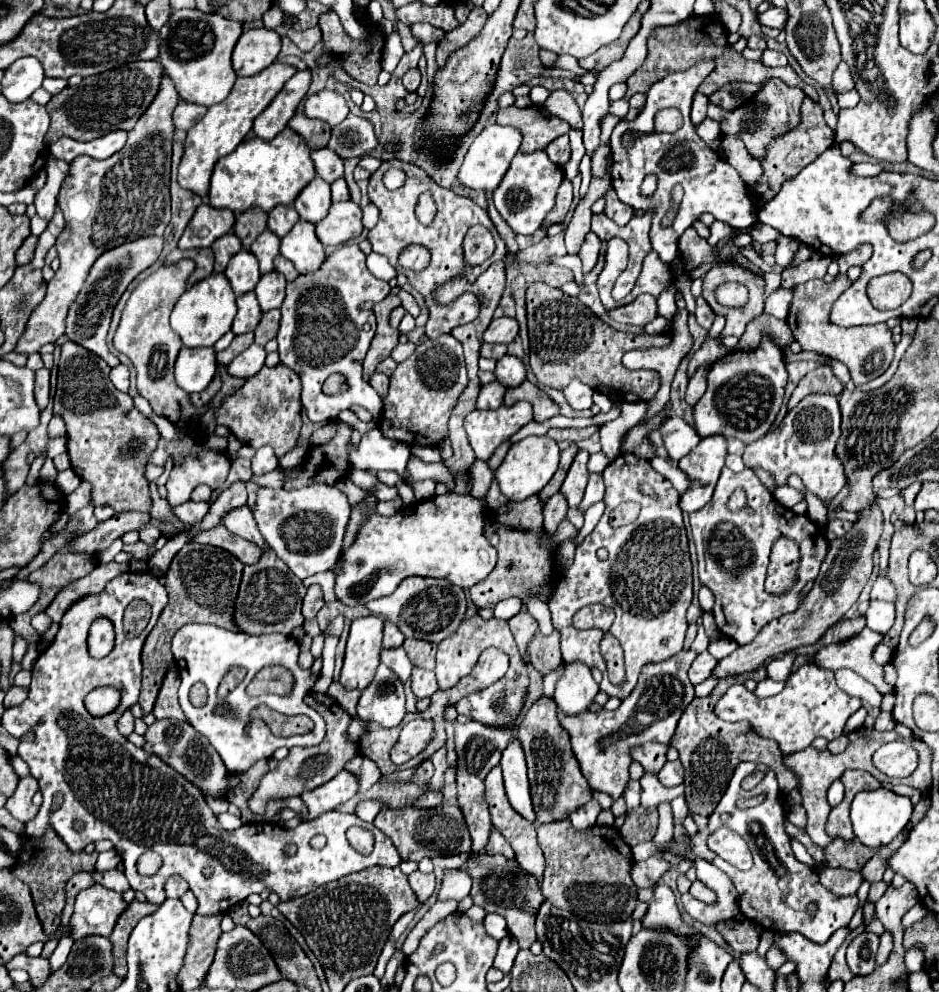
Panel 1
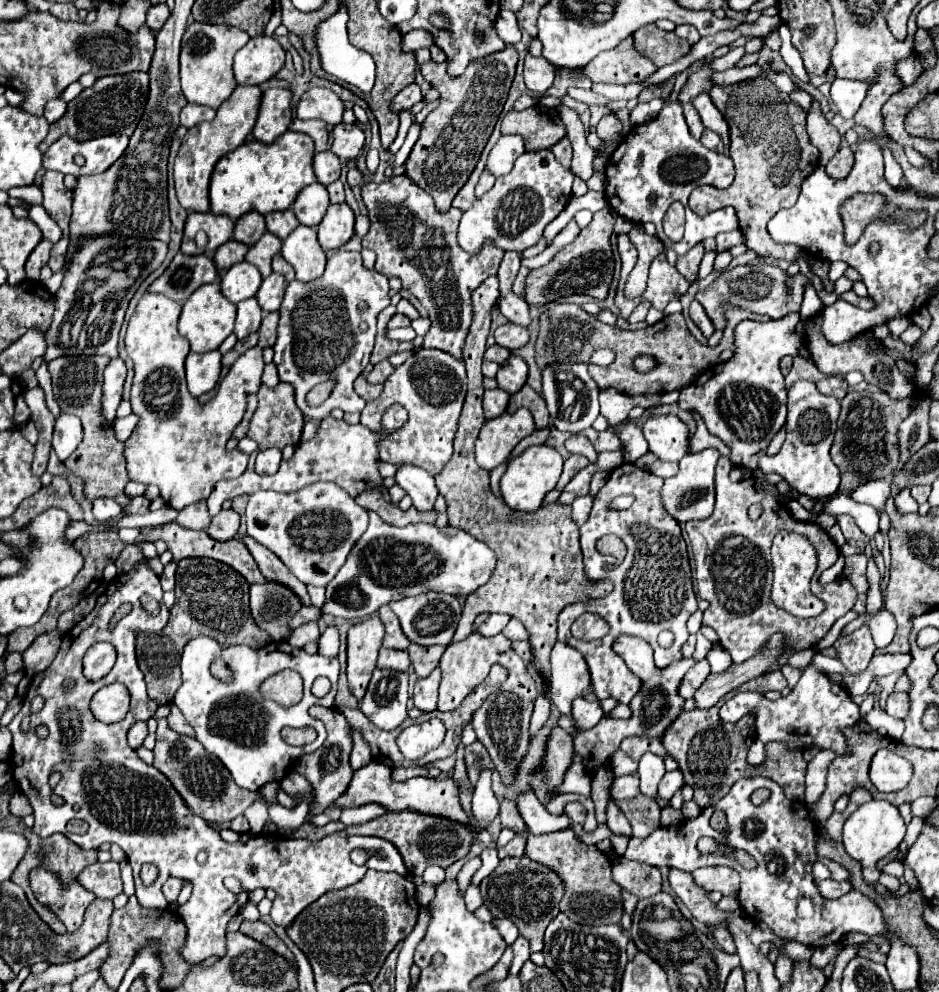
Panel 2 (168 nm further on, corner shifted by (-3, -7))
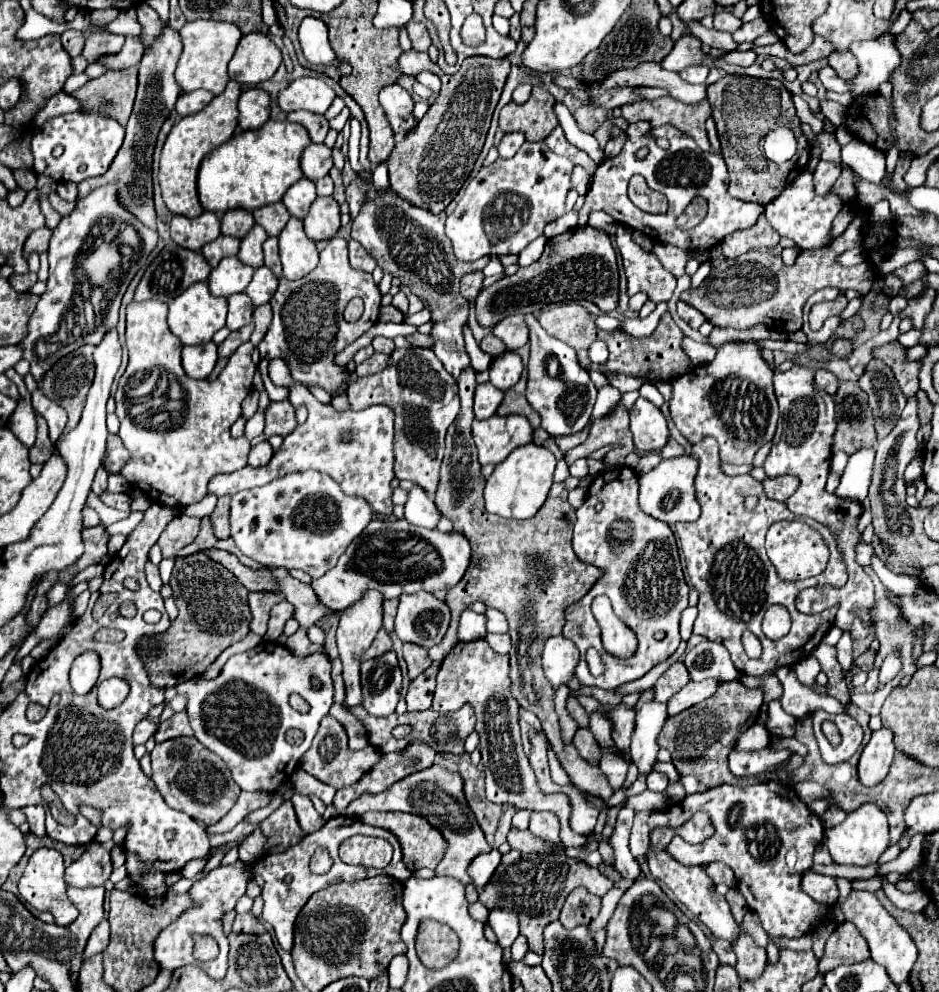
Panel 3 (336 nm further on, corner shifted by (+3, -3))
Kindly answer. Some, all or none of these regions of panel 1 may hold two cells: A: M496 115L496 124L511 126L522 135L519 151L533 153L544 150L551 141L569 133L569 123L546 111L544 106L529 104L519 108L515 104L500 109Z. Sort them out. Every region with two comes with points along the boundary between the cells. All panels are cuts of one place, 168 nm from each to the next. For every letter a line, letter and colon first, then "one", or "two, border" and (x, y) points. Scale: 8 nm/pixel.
A: one

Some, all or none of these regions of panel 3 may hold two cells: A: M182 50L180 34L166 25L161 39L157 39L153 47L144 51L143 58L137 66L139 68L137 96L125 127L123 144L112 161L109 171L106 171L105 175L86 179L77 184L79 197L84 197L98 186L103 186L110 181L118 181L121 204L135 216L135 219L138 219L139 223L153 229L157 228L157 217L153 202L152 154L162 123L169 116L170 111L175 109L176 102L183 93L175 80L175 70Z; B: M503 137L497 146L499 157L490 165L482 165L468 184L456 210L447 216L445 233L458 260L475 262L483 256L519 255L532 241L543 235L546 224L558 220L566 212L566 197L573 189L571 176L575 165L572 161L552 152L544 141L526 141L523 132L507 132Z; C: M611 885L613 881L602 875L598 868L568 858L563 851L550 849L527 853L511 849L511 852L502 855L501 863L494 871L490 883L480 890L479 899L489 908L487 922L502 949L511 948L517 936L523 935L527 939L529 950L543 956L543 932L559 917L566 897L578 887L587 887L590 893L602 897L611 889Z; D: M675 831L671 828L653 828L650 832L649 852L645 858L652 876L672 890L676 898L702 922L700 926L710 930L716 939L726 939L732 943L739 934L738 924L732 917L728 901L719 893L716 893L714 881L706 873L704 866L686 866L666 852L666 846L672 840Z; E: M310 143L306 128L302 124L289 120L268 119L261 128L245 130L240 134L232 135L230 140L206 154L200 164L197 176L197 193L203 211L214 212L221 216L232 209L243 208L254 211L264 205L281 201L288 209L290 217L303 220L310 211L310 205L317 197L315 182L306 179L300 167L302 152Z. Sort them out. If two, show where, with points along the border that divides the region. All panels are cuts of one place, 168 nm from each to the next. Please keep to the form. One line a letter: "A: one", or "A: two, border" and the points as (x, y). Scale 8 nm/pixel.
A: one
B: two, border (525, 140), (509, 157), (499, 157)
C: two, border (489, 910), (493, 907), (499, 907), (513, 912), (518, 918), (520, 934)
D: one
E: two, border (303, 177), (298, 179), (283, 194), (281, 200)

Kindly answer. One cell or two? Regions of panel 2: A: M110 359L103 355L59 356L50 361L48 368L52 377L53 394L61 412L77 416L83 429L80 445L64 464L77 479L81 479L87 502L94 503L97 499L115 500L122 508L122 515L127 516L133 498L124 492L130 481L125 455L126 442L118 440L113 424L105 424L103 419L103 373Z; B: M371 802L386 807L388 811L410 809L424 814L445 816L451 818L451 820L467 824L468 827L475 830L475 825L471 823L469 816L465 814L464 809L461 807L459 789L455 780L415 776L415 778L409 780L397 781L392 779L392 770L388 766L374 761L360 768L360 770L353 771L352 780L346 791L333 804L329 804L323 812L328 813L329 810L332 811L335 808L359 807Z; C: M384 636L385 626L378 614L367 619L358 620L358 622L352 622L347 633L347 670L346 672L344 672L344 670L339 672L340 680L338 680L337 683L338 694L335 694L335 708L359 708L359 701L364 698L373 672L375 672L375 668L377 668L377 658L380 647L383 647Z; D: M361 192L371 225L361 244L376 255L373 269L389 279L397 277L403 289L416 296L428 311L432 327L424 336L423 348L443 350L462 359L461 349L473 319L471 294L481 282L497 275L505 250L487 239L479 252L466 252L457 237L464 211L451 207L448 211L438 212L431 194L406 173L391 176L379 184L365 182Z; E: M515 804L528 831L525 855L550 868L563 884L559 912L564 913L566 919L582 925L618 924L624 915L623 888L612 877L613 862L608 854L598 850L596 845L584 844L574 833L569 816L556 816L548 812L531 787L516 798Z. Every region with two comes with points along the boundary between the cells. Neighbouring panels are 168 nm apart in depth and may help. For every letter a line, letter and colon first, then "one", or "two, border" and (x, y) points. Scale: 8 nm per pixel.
A: one
B: one
C: two, border (346, 672), (346, 682), (349, 691), (359, 700)
D: one
E: two, border (570, 827), (549, 832), (528, 836)

